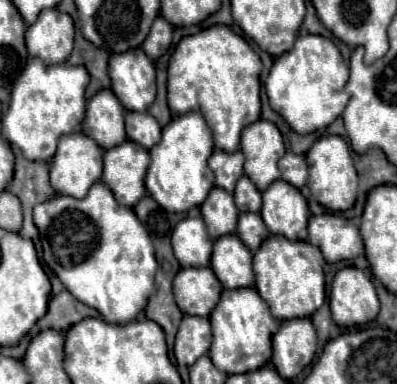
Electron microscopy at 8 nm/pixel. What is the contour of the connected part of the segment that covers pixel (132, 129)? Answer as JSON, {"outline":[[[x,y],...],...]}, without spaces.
{"outline":[[[126,111],[126,135],[128,139],[140,143],[144,149],[150,149],[160,141],[160,131],[162,127],[148,115],[146,111]]]}

